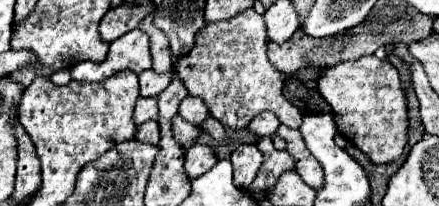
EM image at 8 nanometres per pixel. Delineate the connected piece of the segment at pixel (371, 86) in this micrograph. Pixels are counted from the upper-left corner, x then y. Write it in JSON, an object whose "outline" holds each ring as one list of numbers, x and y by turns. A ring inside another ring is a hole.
{"outline":[[367,55,325,67,321,69,317,89,335,113,333,117,339,133,361,149,373,163,389,163,403,153,403,147,407,145,409,105,399,73,387,59,379,61,375,55]]}

